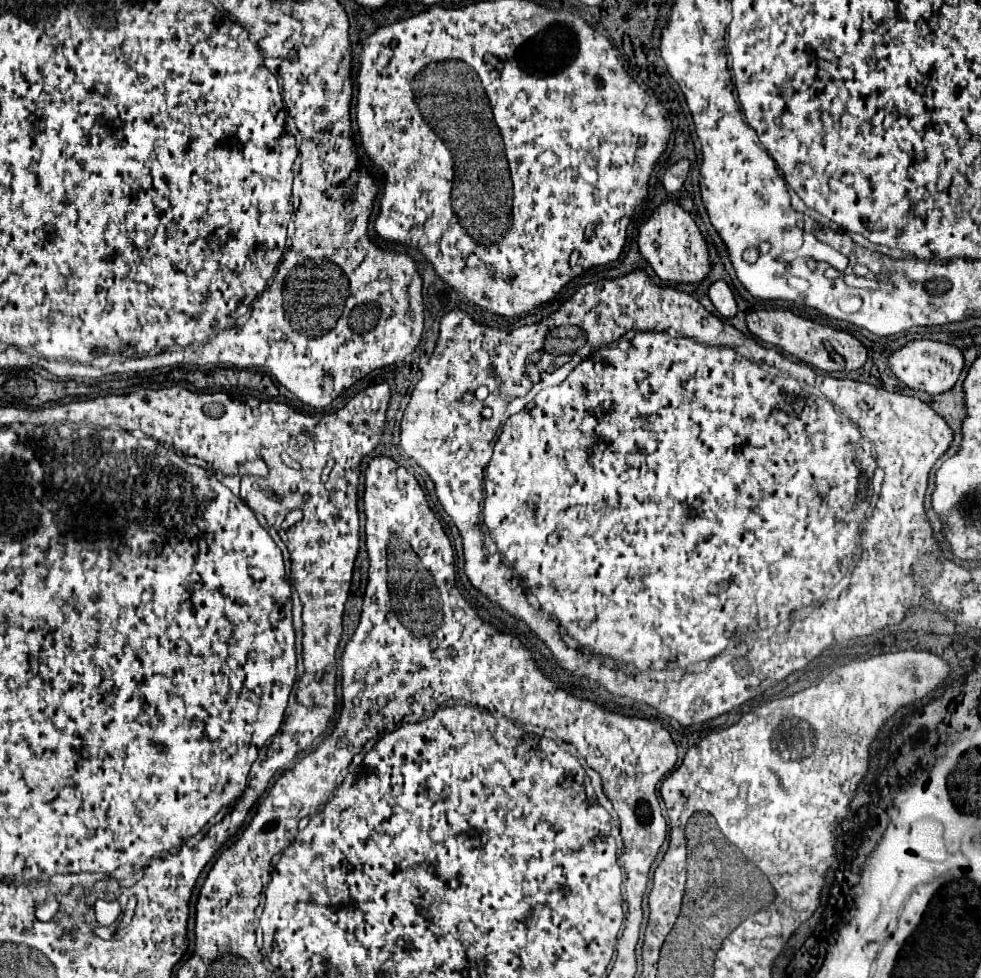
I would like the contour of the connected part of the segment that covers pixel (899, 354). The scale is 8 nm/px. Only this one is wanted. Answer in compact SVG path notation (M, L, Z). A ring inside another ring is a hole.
M911 341L889 357L889 365L893 373L897 375L897 379L901 379L907 387L915 391L925 391L929 395L939 395L939 393L949 391L957 383L963 371L963 353L959 347L949 345L949 343Z

